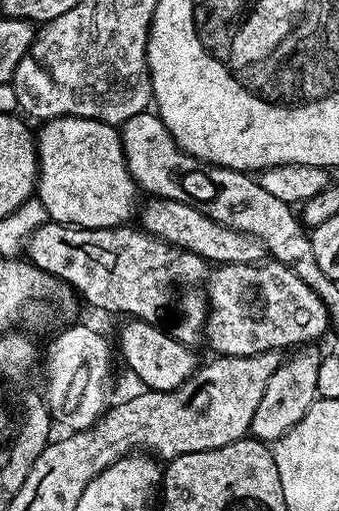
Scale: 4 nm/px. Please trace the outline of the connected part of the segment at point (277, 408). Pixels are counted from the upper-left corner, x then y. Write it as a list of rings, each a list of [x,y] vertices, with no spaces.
[[[307,344],[295,349],[280,363],[278,370],[266,384],[266,391],[258,404],[251,420],[251,435],[264,443],[272,444],[283,437],[296,423],[302,420],[308,408],[317,399],[318,368],[322,359],[322,352],[317,345]]]

